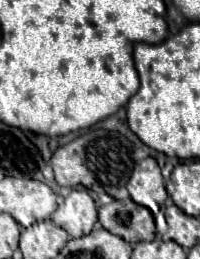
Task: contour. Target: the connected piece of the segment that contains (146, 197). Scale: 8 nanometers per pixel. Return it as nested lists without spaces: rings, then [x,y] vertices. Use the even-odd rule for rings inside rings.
[[[149,157],[135,165],[127,183],[127,191],[135,203],[145,205],[151,211],[161,209],[161,205],[167,199],[167,191],[163,187],[163,177],[155,159]]]

